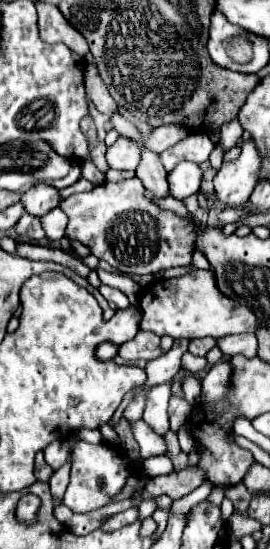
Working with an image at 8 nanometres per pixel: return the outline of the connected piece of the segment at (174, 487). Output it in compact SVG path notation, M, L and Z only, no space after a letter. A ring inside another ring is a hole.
M198 466L186 468L186 470L176 470L168 476L156 476L144 488L144 496L140 496L140 500L152 500L160 494L168 494L172 500L178 500L178 498L190 494L192 490L196 490L204 480L206 480L206 474L202 474L202 470L198 470Z

